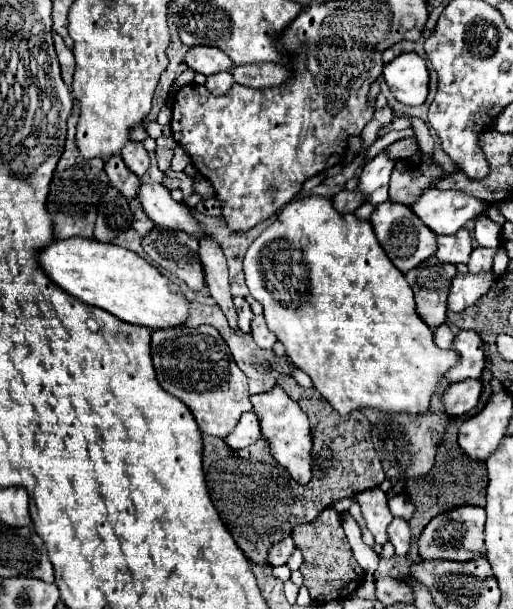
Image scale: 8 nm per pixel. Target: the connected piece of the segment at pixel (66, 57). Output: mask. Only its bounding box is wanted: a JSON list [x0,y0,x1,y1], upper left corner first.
[52,33,74,87]

